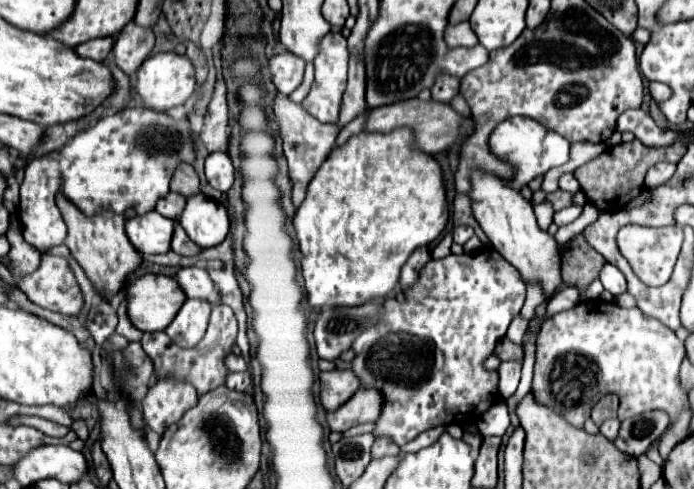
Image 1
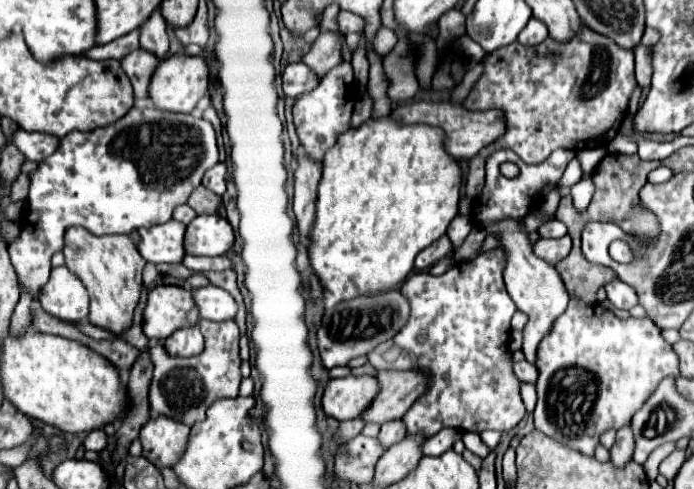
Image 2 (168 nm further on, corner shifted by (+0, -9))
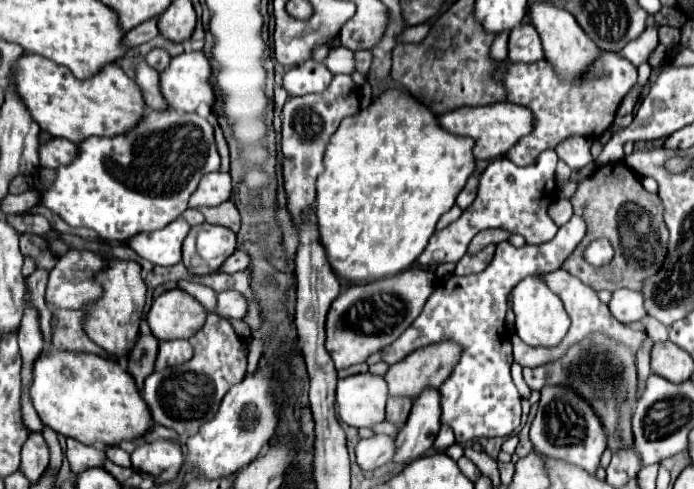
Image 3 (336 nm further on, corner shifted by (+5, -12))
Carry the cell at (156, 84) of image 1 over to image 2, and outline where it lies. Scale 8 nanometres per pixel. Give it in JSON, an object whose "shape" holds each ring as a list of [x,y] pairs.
{"shape":[[[177,53],[159,61],[149,83],[149,99],[155,109],[173,111],[173,113],[191,113],[197,101],[205,95],[207,85],[209,85],[209,69],[205,59]]]}

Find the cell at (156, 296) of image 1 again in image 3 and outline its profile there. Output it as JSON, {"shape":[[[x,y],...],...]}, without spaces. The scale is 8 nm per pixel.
{"shape":[[[184,290],[160,294],[148,312],[148,324],[158,340],[192,338],[204,324],[206,308]]]}

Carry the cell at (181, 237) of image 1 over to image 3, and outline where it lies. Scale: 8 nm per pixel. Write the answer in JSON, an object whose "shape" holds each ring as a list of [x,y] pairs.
{"shape":[[[236,250],[226,262],[224,262],[224,266],[220,268],[222,272],[236,272],[236,270],[244,270],[246,266],[250,264],[250,256],[244,252],[244,250]]]}

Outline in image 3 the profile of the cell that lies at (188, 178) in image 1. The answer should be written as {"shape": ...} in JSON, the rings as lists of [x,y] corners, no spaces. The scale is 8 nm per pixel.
{"shape":[[[224,202],[220,206],[212,206],[212,208],[200,208],[200,212],[206,216],[206,222],[216,224],[216,226],[224,226],[232,232],[240,230],[240,214],[236,212],[234,202]]]}

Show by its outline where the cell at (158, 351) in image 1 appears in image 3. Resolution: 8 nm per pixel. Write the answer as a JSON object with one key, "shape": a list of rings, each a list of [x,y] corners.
{"shape":[[[208,314],[206,324],[196,336],[190,338],[190,344],[194,348],[192,360],[162,372],[152,372],[142,390],[154,420],[176,430],[182,438],[194,436],[194,432],[198,432],[198,428],[218,412],[222,398],[230,390],[230,384],[238,384],[238,380],[246,376],[244,340],[234,332],[226,318]]]}

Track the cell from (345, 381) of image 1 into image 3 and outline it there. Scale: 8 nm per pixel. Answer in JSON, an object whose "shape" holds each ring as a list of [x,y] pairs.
{"shape":[[[356,374],[338,380],[336,404],[342,422],[360,428],[374,426],[386,420],[386,398],[388,386],[382,376],[376,374]]]}

